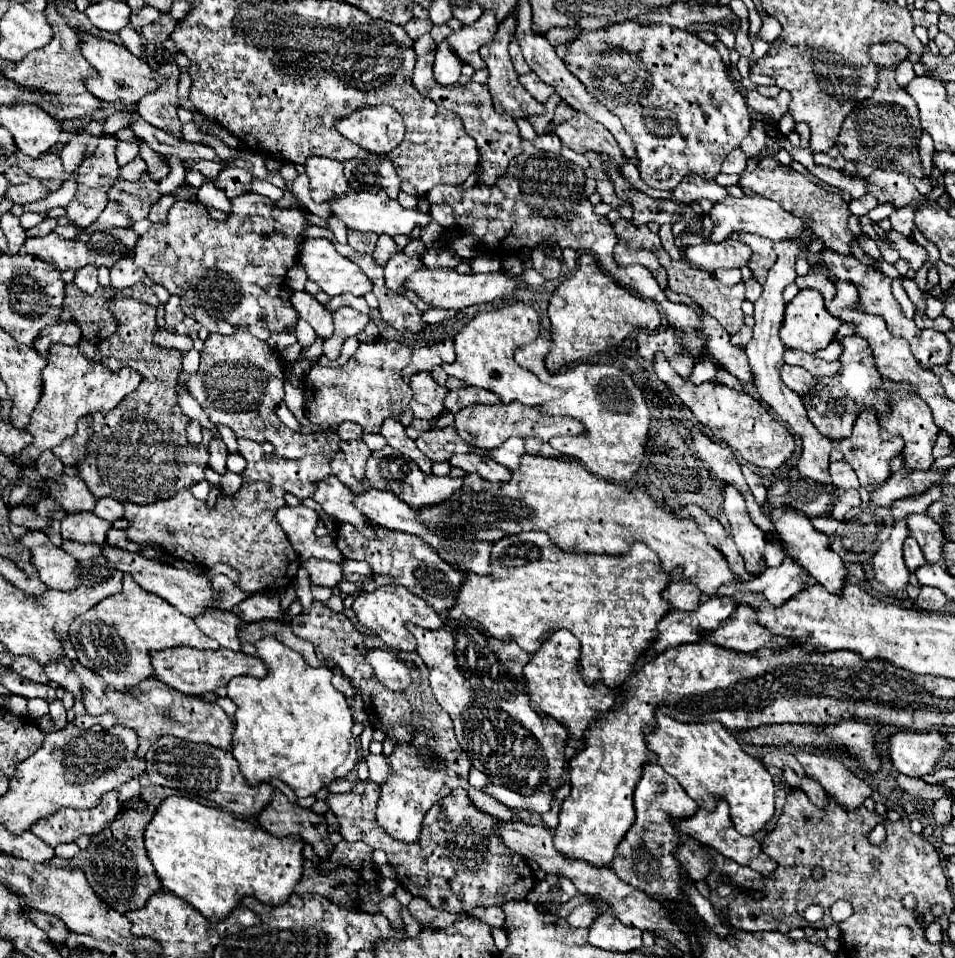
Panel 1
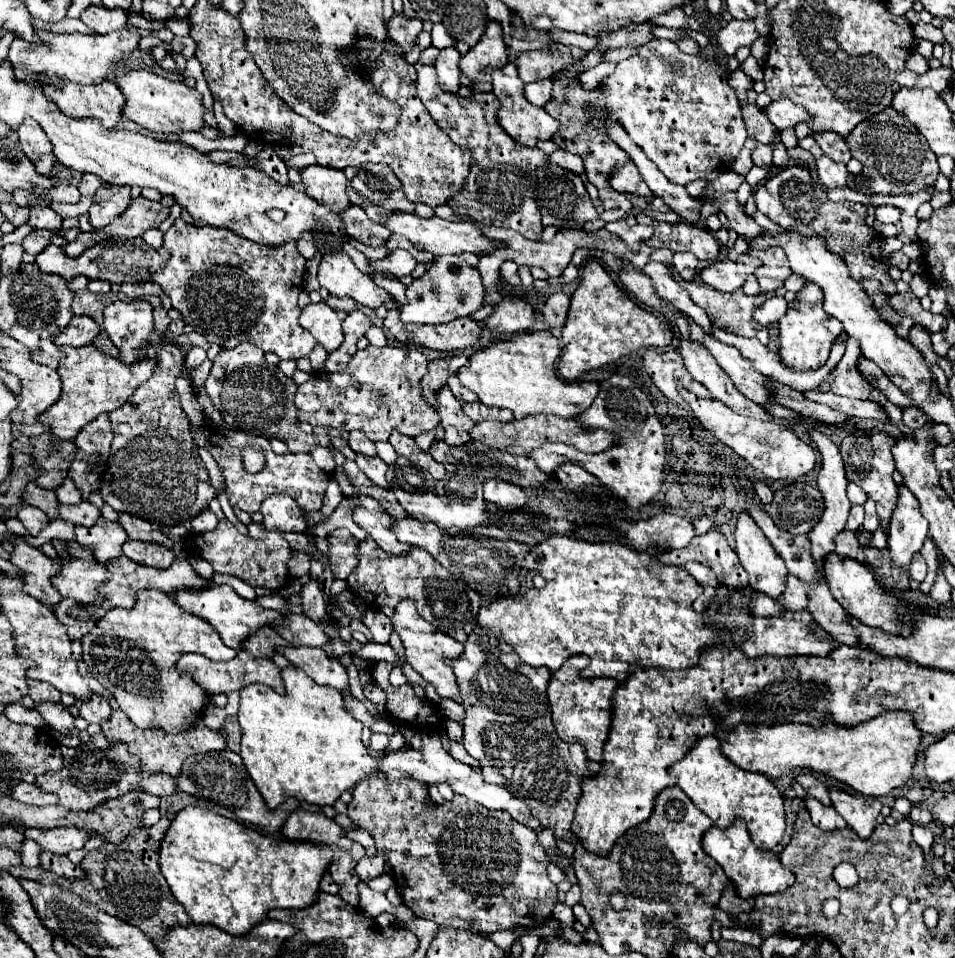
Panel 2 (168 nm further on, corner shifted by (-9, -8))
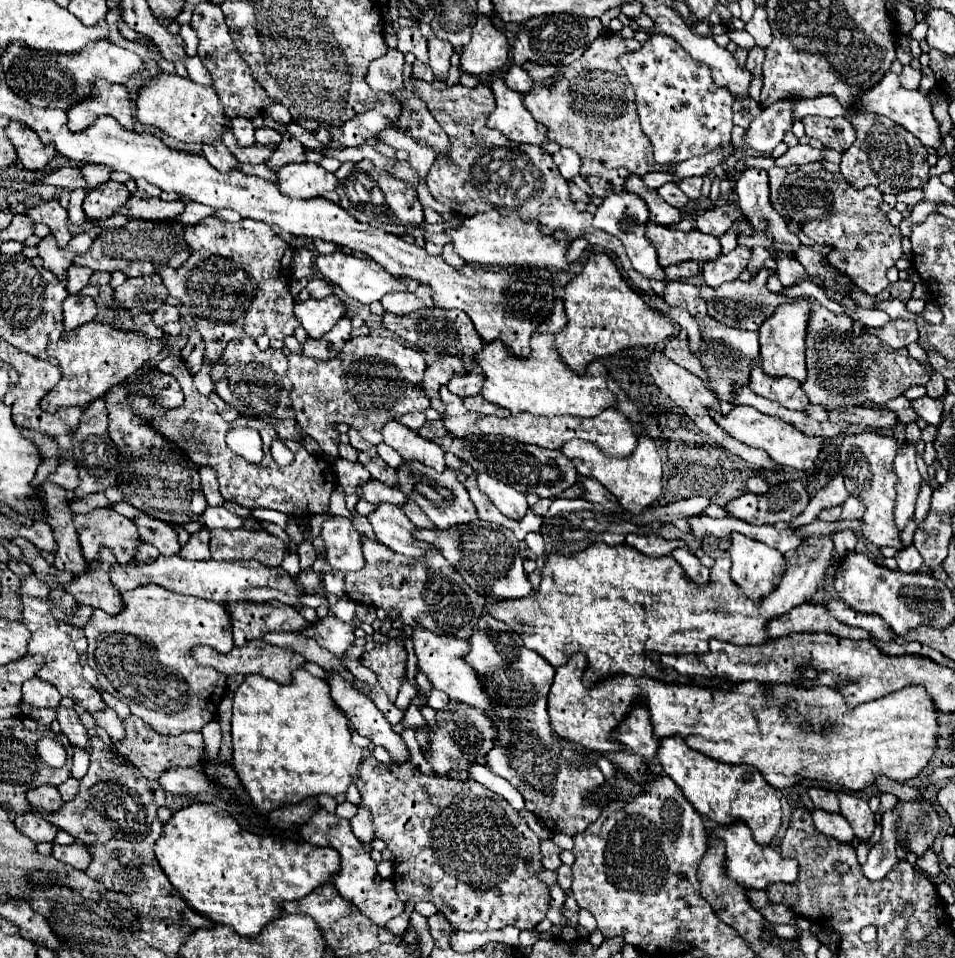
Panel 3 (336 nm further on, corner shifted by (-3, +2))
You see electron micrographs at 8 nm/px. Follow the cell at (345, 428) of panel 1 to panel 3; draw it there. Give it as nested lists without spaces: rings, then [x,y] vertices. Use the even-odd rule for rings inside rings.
[[[350,428],[348,436],[350,436],[350,444],[352,444],[358,452],[368,452],[368,454],[376,456],[376,446],[372,446],[370,442],[366,442],[366,440],[360,436],[360,432],[358,432],[356,428]]]

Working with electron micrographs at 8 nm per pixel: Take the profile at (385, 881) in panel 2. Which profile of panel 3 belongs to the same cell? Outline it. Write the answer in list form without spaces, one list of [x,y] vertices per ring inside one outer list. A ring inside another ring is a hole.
[[[318,808],[318,812],[310,818],[310,822],[300,826],[300,834],[302,834],[302,838],[306,842],[310,842],[314,846],[330,846],[330,848],[340,852],[340,858],[342,858],[340,872],[334,876],[332,882],[338,888],[338,892],[348,902],[358,906],[360,912],[364,916],[368,916],[376,926],[386,928],[390,918],[394,918],[394,916],[404,912],[404,904],[402,904],[402,900],[398,900],[398,894],[394,890],[394,880],[392,878],[384,878],[384,880],[376,882],[376,876],[378,876],[376,862],[364,850],[364,844],[354,836],[352,826],[350,826],[348,820],[338,818],[336,814],[328,814],[324,808]]]

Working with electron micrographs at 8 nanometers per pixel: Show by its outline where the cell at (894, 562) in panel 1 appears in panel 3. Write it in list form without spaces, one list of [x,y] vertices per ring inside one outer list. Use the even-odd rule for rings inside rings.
[[[904,444],[898,450],[898,456],[894,460],[894,470],[898,474],[898,498],[896,498],[896,506],[894,506],[894,516],[896,516],[896,524],[898,528],[904,530],[906,522],[912,518],[914,514],[914,506],[916,506],[916,498],[922,486],[922,478],[916,466],[916,448],[912,444]]]

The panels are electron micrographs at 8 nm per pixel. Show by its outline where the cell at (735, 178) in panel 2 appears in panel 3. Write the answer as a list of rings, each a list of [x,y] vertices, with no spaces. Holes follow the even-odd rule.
[[[692,176],[690,180],[680,180],[678,182],[678,186],[680,186],[680,190],[692,200],[692,202],[696,202],[698,200],[698,196],[700,196],[700,186],[702,186],[702,176]]]

